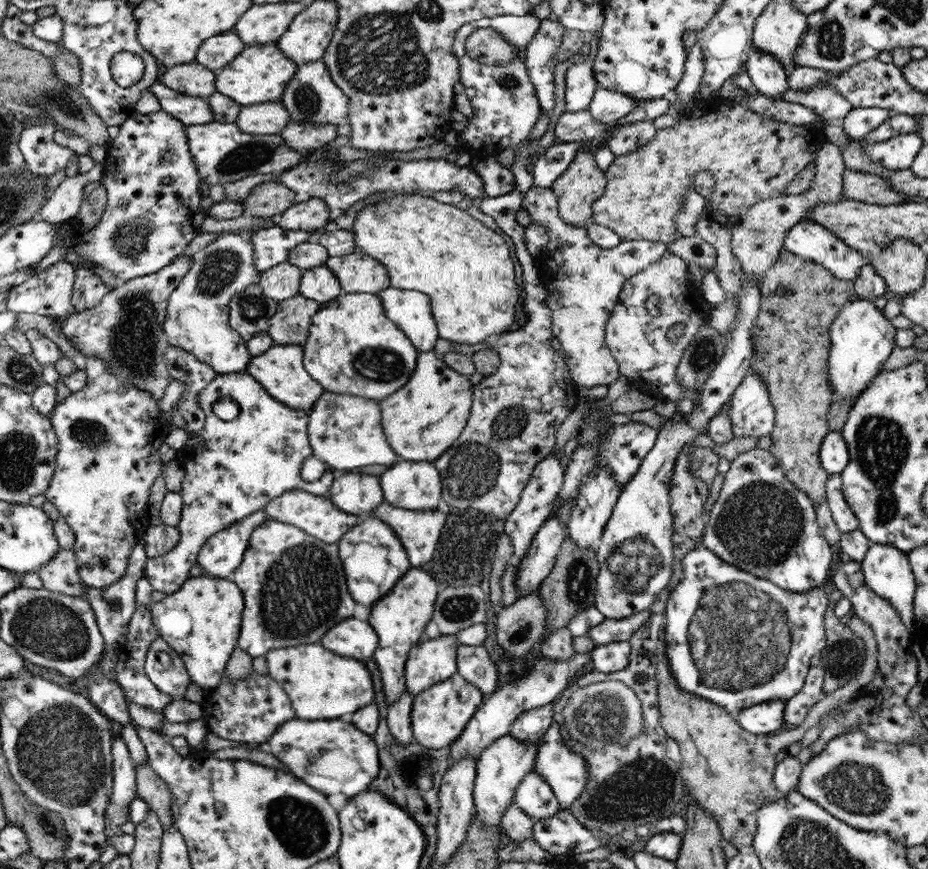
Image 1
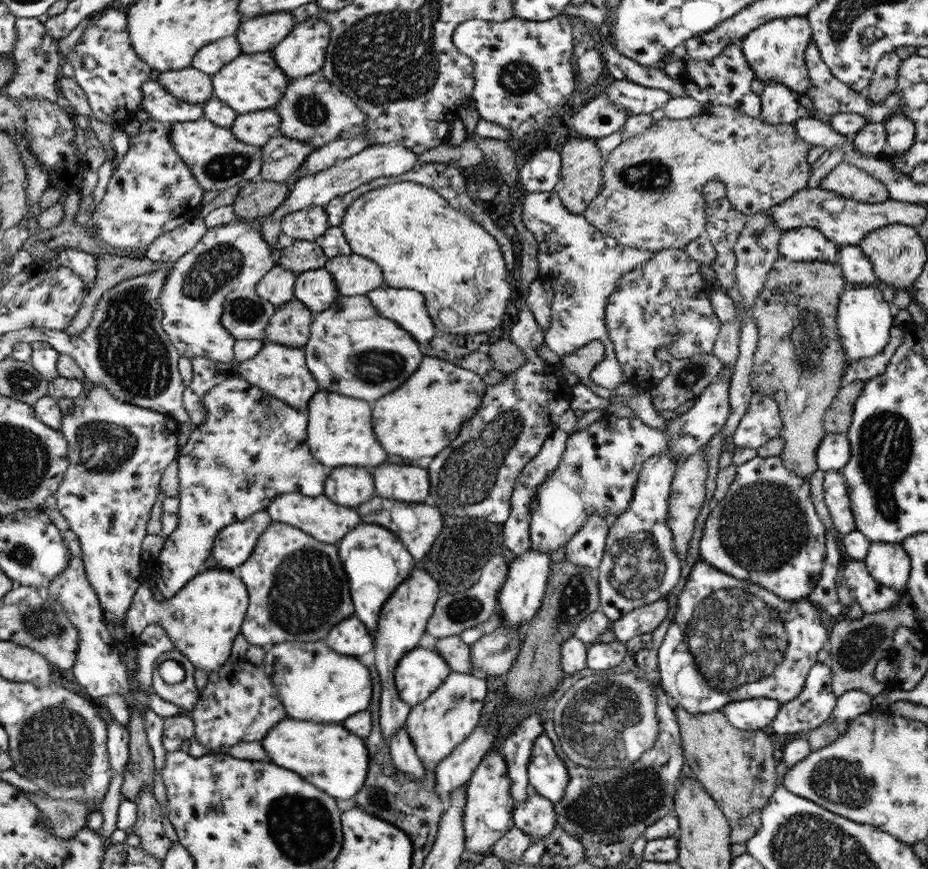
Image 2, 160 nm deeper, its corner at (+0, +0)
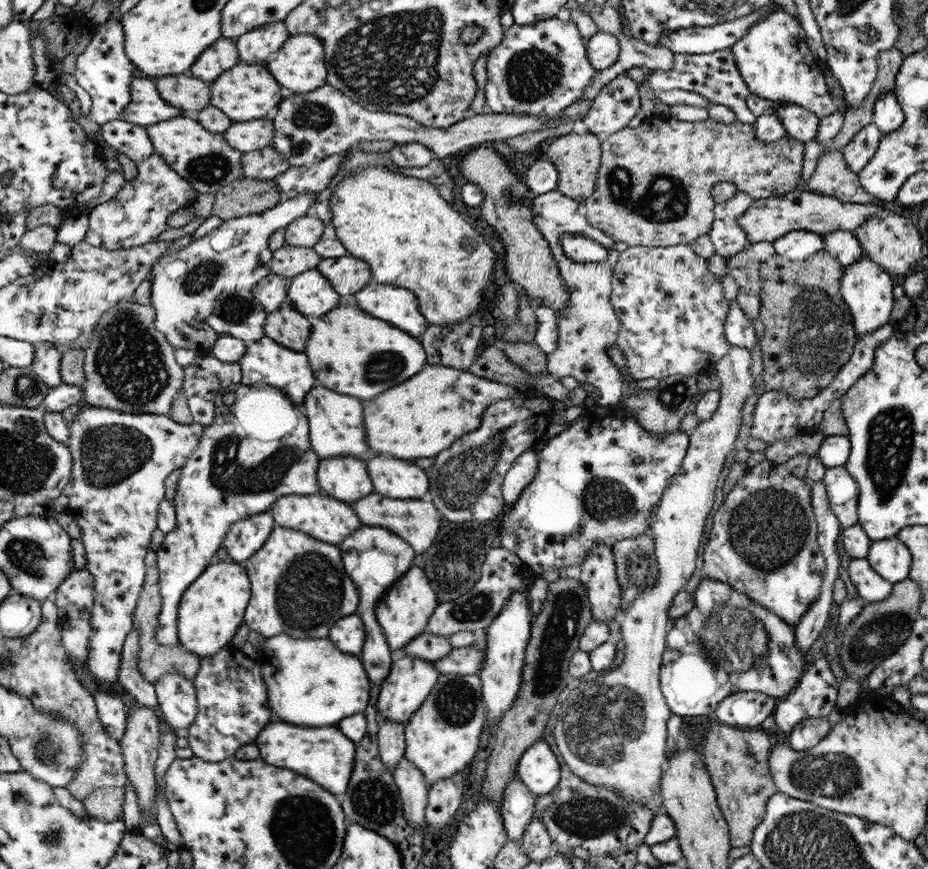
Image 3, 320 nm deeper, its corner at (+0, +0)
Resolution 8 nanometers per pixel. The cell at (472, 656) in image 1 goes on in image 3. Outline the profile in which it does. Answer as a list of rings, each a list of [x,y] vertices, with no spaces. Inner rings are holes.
[[[427,630],[400,650],[400,655],[413,655],[416,658],[437,661],[448,656],[452,650],[449,637],[438,636]]]

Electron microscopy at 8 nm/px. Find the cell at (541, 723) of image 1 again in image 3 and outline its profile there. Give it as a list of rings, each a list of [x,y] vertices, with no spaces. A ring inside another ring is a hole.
[[[519,776],[514,777],[505,788],[501,814],[509,834],[508,841],[519,844],[526,825],[530,824],[528,821],[532,821],[535,798]]]

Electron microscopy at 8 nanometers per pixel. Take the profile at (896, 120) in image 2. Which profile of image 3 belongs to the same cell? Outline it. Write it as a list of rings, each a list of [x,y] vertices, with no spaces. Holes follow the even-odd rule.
[[[893,90],[878,95],[873,105],[872,123],[883,134],[890,134],[904,126],[905,114]]]

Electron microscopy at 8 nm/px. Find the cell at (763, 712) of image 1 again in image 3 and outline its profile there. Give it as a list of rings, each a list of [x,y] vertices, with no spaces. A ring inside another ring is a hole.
[[[737,692],[726,697],[713,715],[720,723],[752,730],[772,716],[775,704],[774,697],[761,692]]]

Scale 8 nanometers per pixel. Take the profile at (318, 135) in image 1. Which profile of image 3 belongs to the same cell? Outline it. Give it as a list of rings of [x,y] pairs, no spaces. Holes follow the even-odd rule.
[[[272,144],[265,149],[244,154],[244,176],[248,179],[274,180],[291,166]]]

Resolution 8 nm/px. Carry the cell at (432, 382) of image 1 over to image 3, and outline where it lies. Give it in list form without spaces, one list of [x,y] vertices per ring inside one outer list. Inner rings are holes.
[[[427,364],[416,376],[366,404],[366,430],[370,430],[372,452],[404,460],[434,457],[454,440],[474,432],[491,405],[510,397],[519,399],[513,386],[445,365]]]

